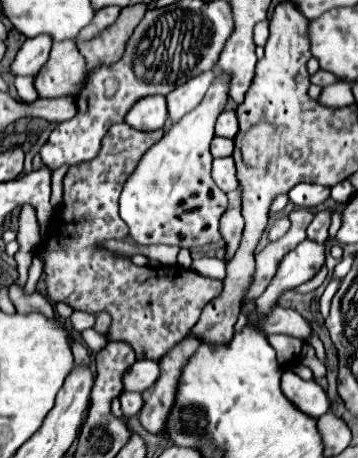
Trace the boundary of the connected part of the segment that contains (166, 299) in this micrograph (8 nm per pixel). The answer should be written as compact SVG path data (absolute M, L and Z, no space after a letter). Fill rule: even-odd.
M126 122L110 126L106 136L102 138L102 148L96 158L76 164L64 176L64 196L58 206L58 214L52 214L48 238L38 248L38 256L44 262L46 274L46 290L52 302L64 302L74 310L82 312L108 312L112 316L110 326L110 342L122 340L132 346L138 360L160 360L164 352L168 352L174 344L178 344L198 322L202 308L214 300L222 292L222 282L206 276L178 276L178 266L136 266L132 264L128 254L112 252L100 246L104 240L118 240L126 236L128 226L118 214L118 198L126 178L134 172L142 154L156 144L164 136L164 130L140 132L132 130Z

